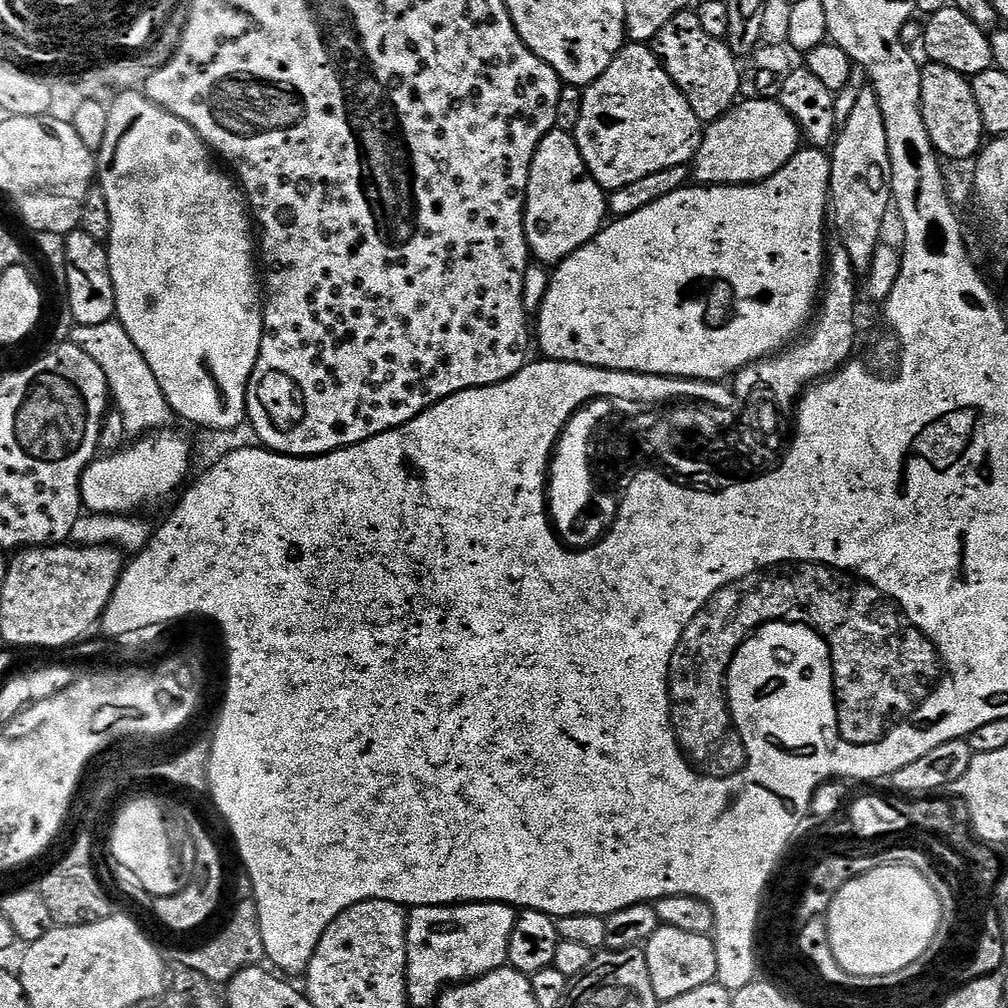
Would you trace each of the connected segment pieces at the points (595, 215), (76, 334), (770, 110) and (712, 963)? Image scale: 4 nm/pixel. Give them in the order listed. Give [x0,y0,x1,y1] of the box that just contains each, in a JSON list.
[[524,128,609,266],[70,318,174,438],[694,99,801,186],[643,926,718,1001]]

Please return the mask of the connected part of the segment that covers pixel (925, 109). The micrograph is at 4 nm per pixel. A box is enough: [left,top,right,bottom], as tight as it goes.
[920,62,986,161]

